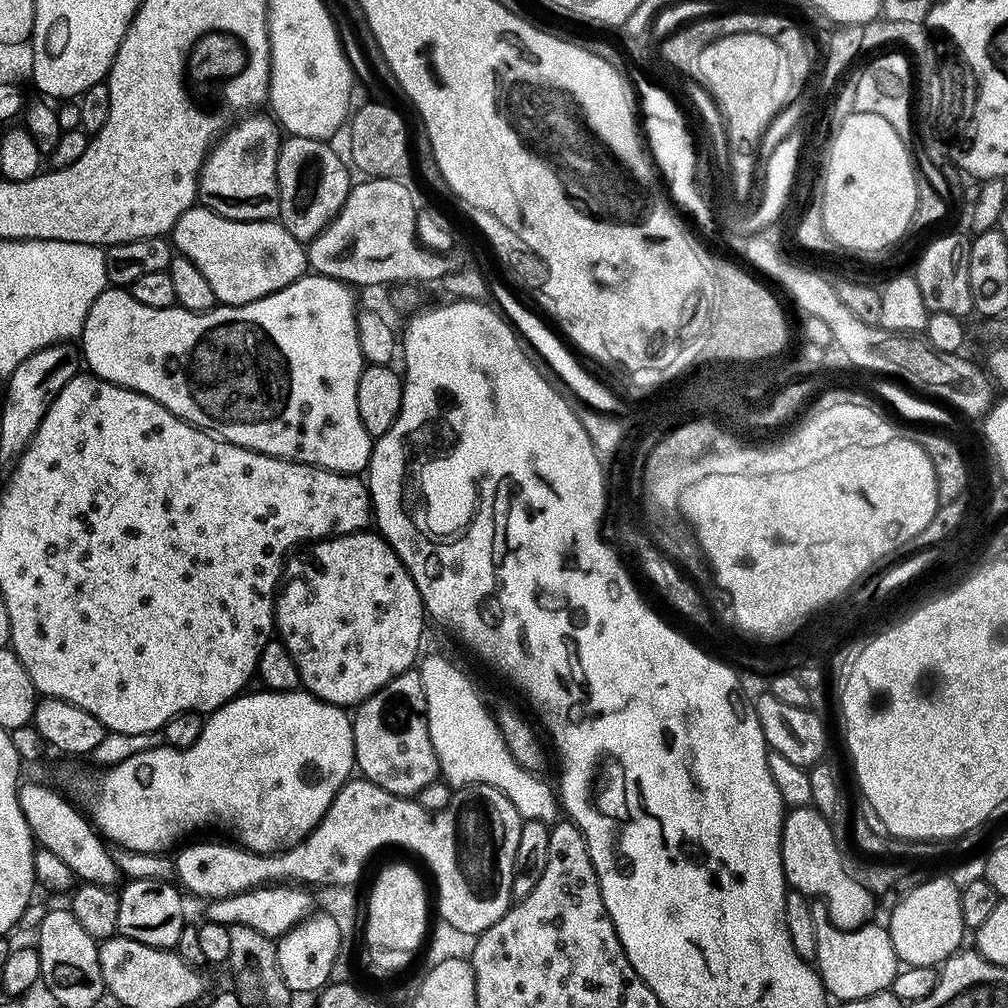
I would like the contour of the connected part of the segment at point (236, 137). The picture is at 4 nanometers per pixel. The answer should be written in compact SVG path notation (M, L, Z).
M249 114L235 126L221 135L214 147L204 157L200 167L199 199L203 207L222 214L231 220L276 220L280 215L280 187L276 177L276 163L282 143L282 132L277 121L260 116L264 114Z

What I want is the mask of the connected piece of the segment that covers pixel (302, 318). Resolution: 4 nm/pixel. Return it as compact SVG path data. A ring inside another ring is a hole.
M305 274L290 286L249 304L220 304L215 308L209 308L207 312L191 312L190 309L179 306L171 308L142 306L142 302L138 302L138 298L134 298L127 287L109 286L90 308L78 344L82 349L83 363L91 375L134 390L138 394L146 394L146 398L154 398L154 402L166 406L166 410L190 422L195 428L202 428L205 432L215 434L219 439L228 440L231 444L274 458L293 460L299 464L313 464L319 468L345 474L360 474L367 469L372 457L374 437L366 430L362 422L362 414L358 414L358 382L364 373L366 361L362 346L359 344L358 307L356 308L354 293L356 292L342 281L317 274Z

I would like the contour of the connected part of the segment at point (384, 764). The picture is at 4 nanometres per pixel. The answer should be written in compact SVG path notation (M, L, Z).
M409 670L395 676L389 684L355 705L352 733L359 775L390 794L415 798L441 775L428 733L426 694L422 690L419 671Z

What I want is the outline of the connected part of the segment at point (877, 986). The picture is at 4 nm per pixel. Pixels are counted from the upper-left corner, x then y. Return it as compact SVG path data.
M817 919L818 950L814 961L824 983L824 990L833 1001L870 998L870 994L891 989L902 961L896 956L894 942L887 927L880 928L875 922L863 924L861 928L839 928L831 919Z

